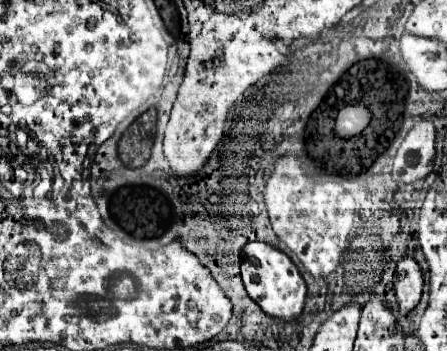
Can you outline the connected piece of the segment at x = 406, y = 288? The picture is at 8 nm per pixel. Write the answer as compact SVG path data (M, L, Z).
M403 257L397 263L393 283L399 299L399 313L407 315L411 309L415 309L423 291L423 273L419 263L413 257Z

